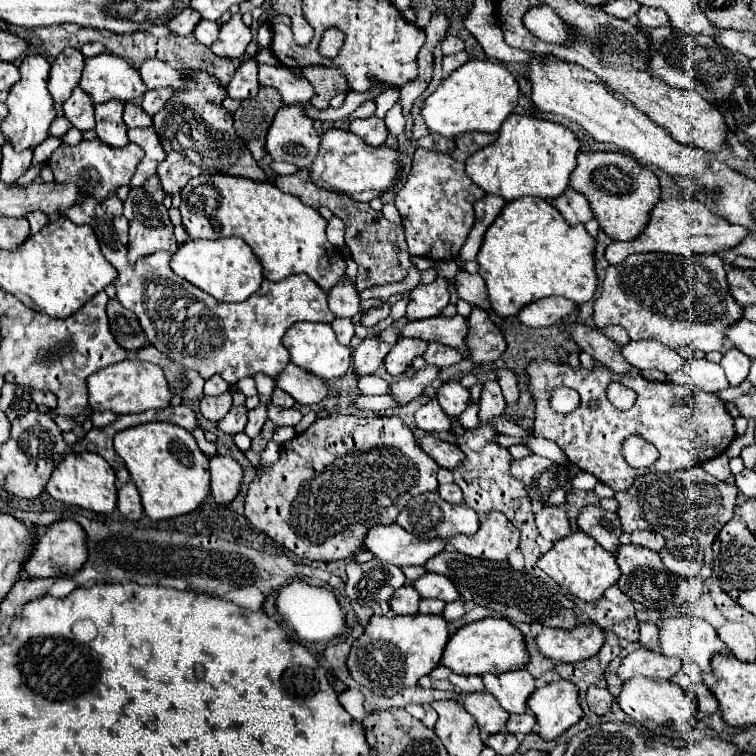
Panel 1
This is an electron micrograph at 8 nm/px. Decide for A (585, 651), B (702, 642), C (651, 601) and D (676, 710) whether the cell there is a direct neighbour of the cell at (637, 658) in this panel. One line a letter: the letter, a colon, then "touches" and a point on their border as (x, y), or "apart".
A: apart
B: touches (672, 656)
C: apart
D: touches (647, 677)

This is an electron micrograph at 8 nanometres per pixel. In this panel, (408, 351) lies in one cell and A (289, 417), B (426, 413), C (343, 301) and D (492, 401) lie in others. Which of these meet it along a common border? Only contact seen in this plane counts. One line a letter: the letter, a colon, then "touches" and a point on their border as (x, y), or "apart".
A: apart
B: apart
C: apart
D: apart

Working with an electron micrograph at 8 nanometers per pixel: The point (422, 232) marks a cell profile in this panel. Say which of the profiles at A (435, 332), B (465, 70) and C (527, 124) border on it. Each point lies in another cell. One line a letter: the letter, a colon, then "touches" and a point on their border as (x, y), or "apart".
A: apart
B: touches (476, 131)
C: touches (466, 171)

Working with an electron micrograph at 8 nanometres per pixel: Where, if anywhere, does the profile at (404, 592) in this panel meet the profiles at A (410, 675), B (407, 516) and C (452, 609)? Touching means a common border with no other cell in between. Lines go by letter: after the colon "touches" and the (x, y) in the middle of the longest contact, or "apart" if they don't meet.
A: touches (403, 614)
B: apart
C: apart

